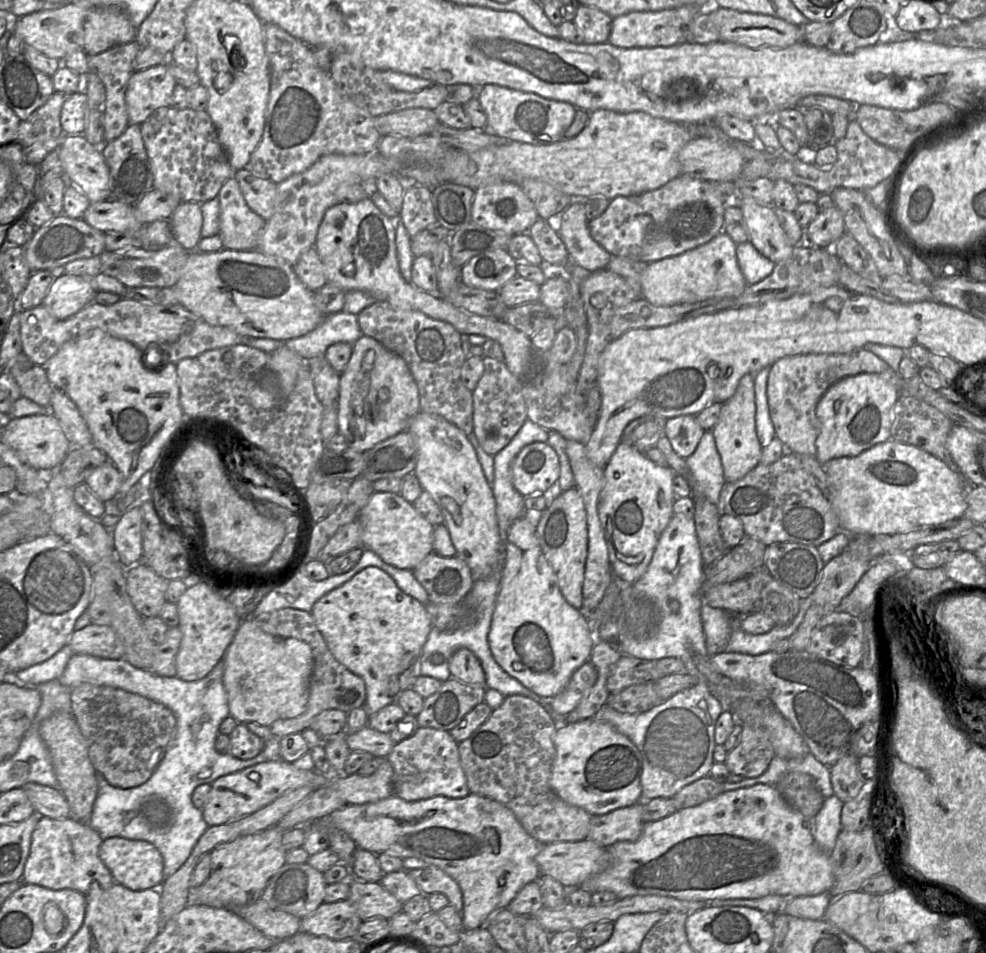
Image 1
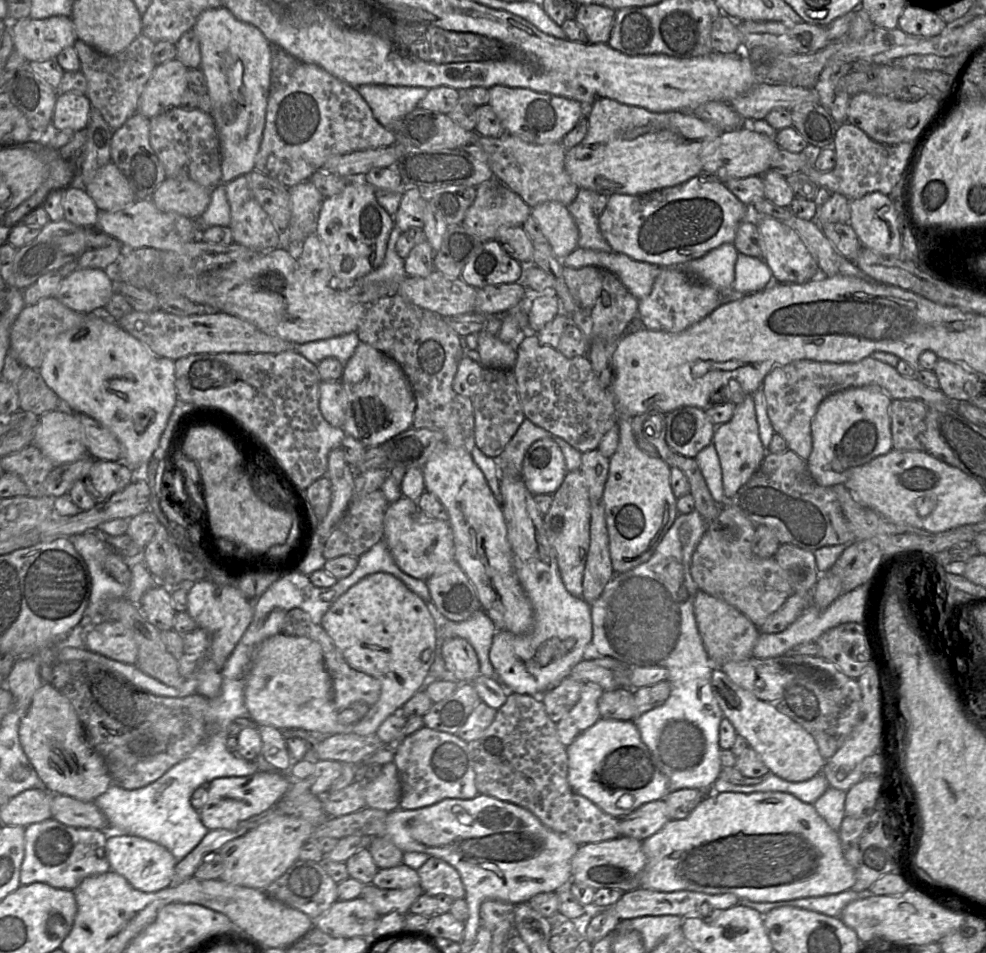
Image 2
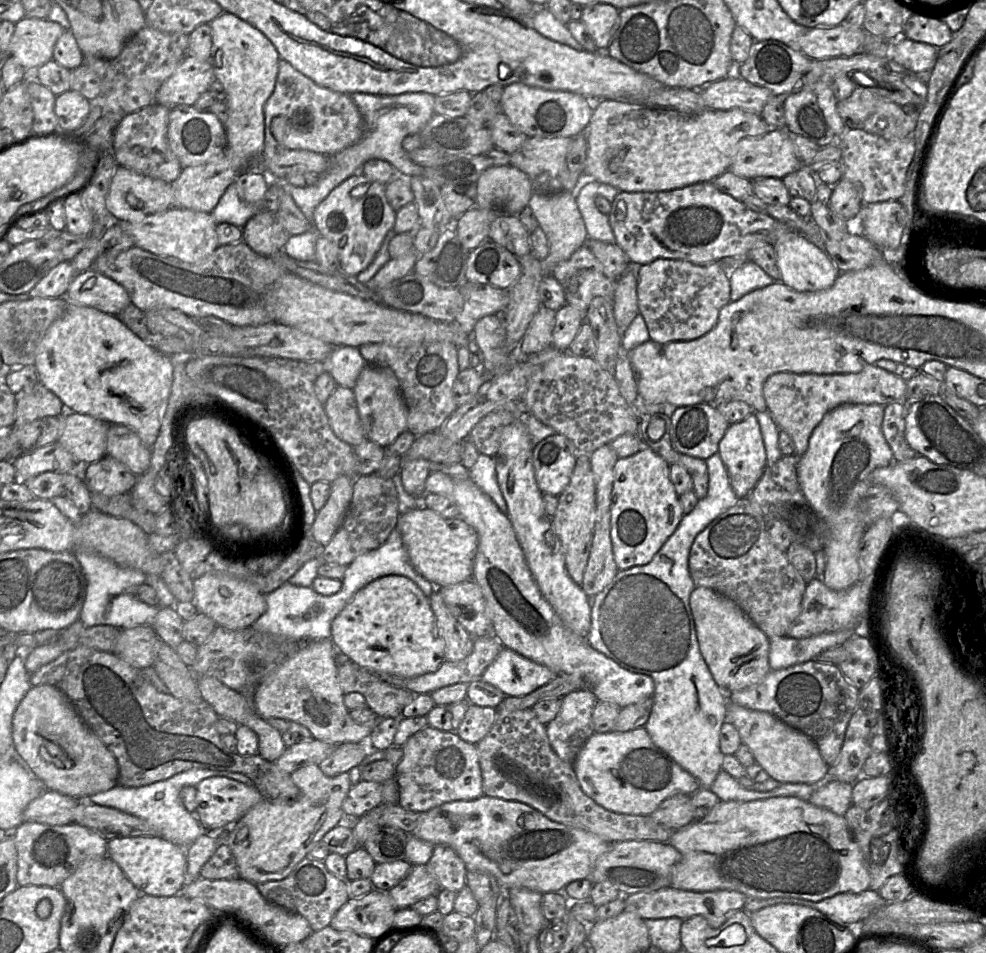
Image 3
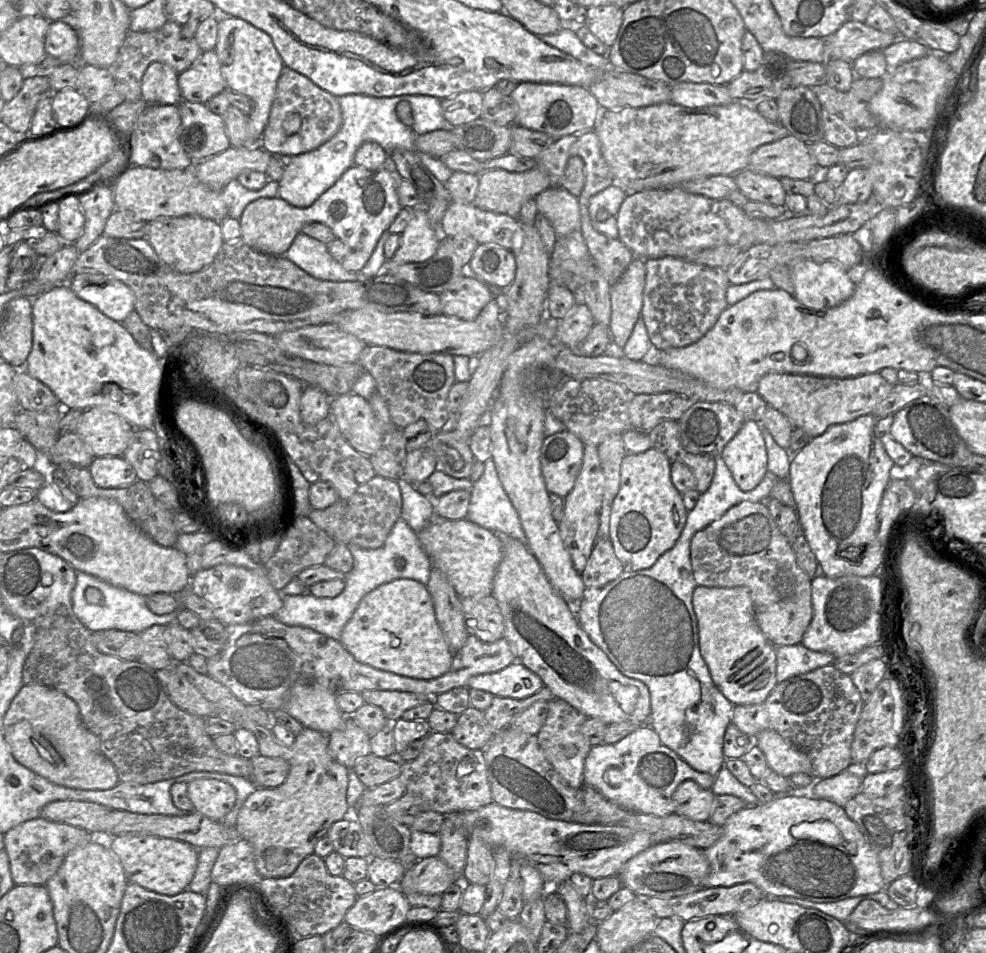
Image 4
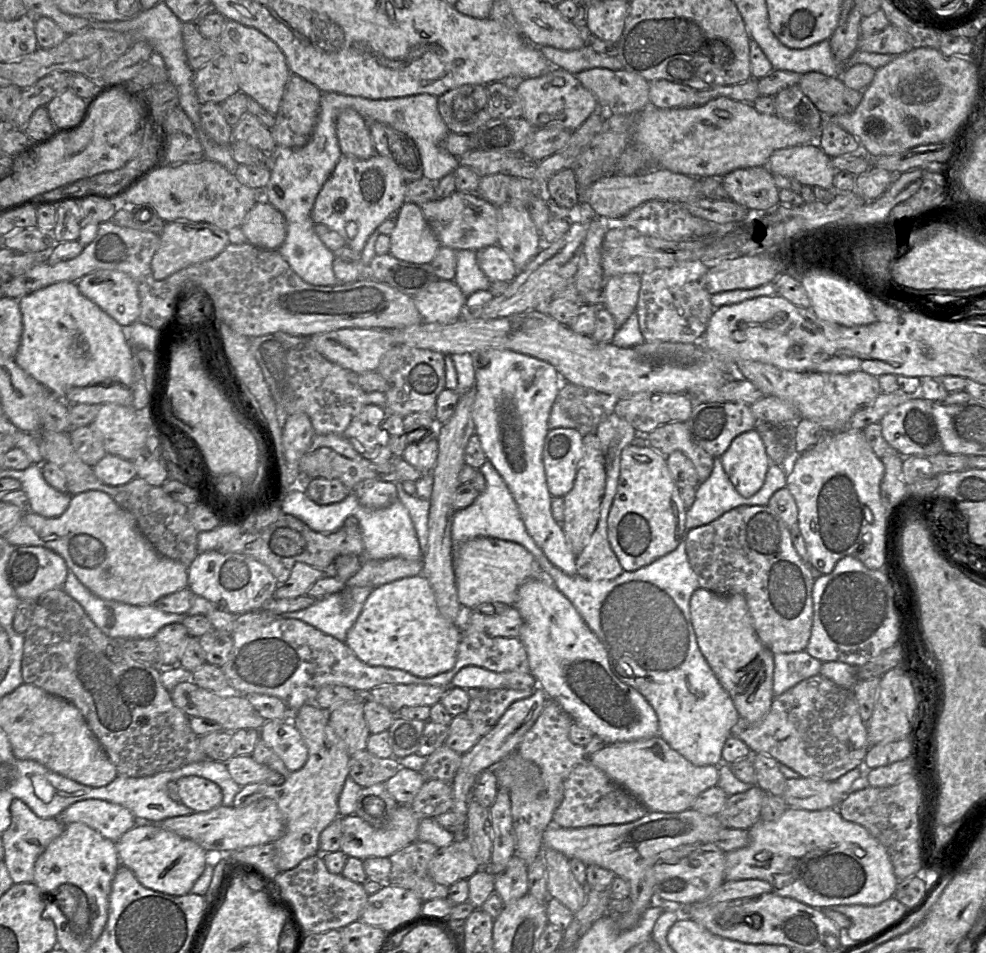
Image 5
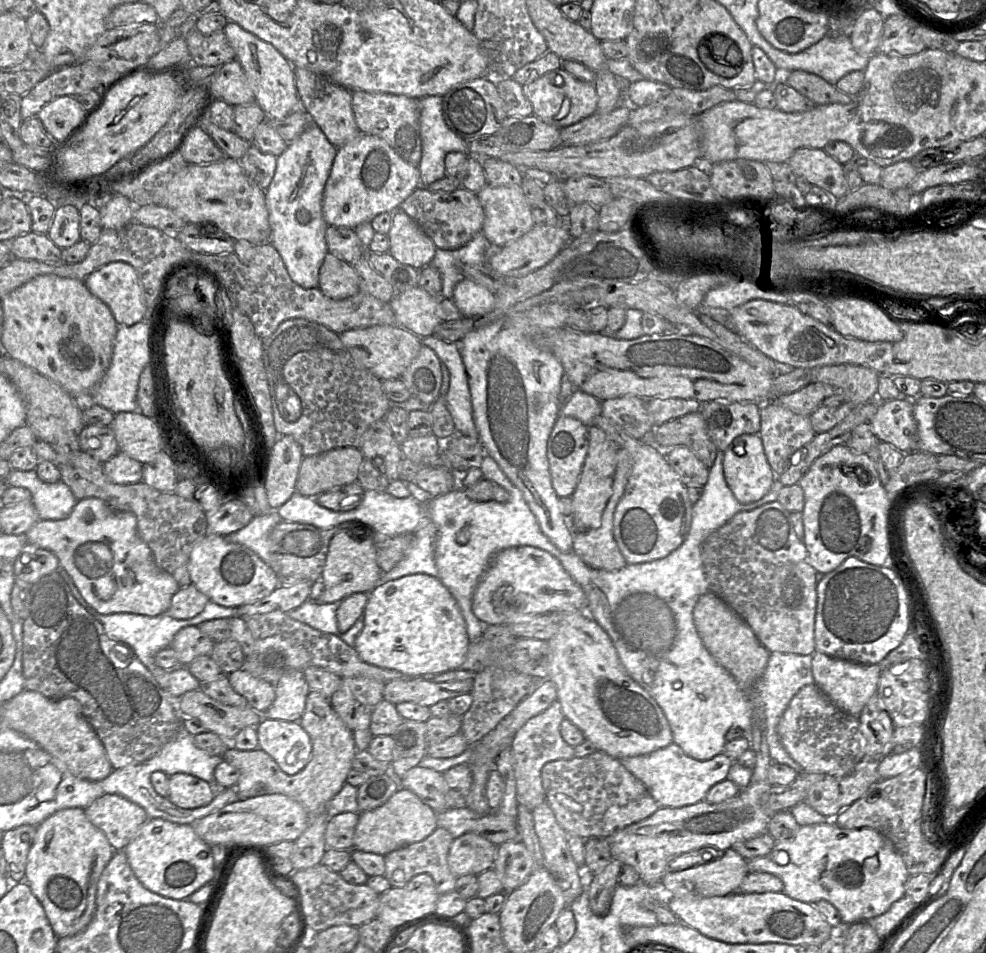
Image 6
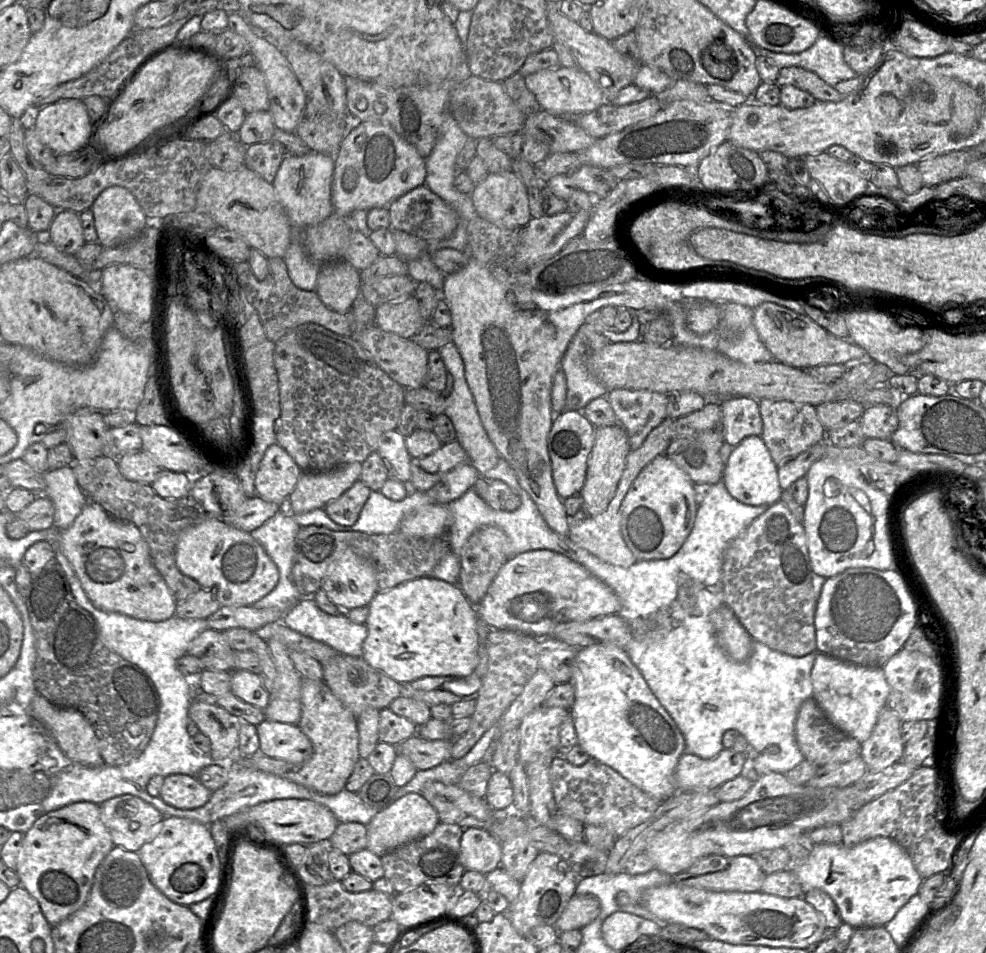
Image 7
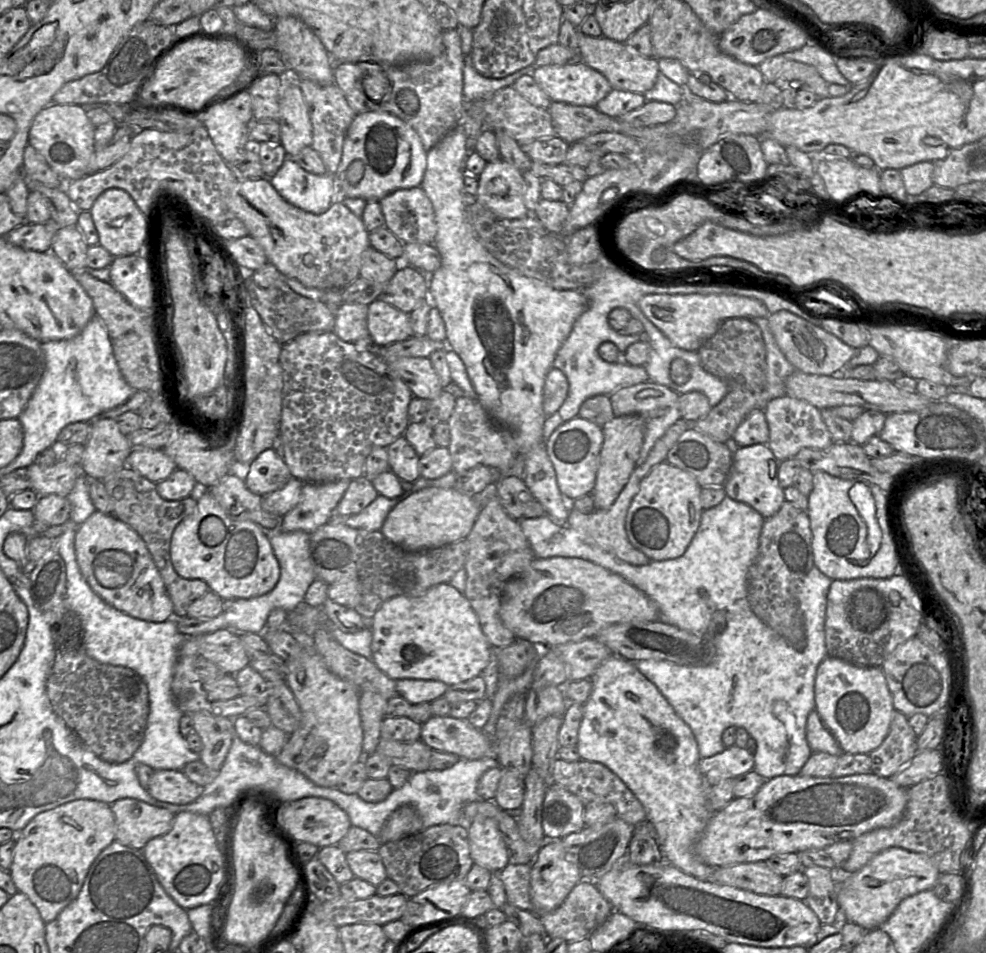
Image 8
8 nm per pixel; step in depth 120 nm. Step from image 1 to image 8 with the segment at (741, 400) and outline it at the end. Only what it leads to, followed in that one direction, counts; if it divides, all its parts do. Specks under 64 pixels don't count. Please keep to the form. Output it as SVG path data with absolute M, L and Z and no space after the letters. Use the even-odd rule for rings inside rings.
M767 444L740 447L733 455L730 473L723 485L726 495L733 500L748 504L764 518L773 516L785 501L784 489L777 477L778 464L779 461Z

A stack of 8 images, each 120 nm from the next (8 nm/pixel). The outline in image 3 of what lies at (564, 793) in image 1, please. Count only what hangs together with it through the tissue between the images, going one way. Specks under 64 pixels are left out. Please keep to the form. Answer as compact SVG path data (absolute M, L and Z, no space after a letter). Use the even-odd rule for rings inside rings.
M644 726L626 732L594 732L578 753L573 768L588 797L605 809L620 814L650 815L667 798L676 794L691 795L700 789L698 780L665 750L655 745Z

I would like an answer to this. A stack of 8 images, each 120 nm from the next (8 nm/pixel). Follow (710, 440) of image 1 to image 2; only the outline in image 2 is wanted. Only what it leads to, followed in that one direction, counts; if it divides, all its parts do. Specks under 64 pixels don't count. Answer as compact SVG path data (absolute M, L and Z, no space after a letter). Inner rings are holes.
M713 442L703 448L694 459L701 470L714 500L720 505L725 504L727 498L725 497L723 489L722 470Z

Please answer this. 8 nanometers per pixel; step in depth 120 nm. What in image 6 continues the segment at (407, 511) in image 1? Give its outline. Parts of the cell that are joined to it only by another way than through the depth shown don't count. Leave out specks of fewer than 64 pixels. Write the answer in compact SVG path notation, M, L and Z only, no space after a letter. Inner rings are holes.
M533 546L511 547L495 555L477 585L472 611L485 625L527 622L547 613L586 612L587 598L582 588L549 552Z

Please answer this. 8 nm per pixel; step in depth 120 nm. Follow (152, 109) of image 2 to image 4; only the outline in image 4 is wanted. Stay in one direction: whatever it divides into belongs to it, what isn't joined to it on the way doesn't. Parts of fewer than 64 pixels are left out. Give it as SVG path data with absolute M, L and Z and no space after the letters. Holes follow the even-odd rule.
M202 52L188 69L178 74L178 85L182 100L188 102L205 104L223 92L227 85L216 52Z

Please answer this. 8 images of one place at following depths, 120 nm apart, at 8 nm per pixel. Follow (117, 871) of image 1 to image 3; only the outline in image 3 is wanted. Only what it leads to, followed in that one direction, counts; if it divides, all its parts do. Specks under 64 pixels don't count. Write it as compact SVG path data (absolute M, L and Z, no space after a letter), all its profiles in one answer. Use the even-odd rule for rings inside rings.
M118 837L107 840L107 855L115 861L140 893L174 896L187 882L186 849L161 837Z

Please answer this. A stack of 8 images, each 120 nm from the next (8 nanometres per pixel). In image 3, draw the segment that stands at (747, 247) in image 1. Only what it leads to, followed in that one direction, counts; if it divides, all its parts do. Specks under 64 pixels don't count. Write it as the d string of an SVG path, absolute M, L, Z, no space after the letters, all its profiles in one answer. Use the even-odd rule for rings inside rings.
M736 259L729 273L730 300L737 301L753 290L771 285L775 280L748 259Z

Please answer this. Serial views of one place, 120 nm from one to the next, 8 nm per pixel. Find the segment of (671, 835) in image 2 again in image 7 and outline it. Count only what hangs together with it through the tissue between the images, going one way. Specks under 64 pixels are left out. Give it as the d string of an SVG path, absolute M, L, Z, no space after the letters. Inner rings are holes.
M881 836L854 846L815 844L805 860L793 861L787 870L796 875L803 894L811 889L826 892L837 905L842 922L853 928L885 926L918 894L923 882L907 851L896 841Z

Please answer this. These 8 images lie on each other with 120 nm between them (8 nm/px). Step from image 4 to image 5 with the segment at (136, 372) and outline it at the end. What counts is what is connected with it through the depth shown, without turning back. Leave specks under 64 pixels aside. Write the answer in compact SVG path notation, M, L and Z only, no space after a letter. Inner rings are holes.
M73 282L51 284L18 301L23 330L14 360L26 373L68 405L131 406L134 348L126 329L85 297Z

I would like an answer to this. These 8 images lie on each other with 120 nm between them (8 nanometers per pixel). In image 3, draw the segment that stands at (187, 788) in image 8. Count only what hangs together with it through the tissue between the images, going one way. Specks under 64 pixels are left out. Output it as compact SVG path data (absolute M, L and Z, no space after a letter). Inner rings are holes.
M226 777L203 779L195 787L195 816L205 831L238 822L263 799L254 785L246 785Z

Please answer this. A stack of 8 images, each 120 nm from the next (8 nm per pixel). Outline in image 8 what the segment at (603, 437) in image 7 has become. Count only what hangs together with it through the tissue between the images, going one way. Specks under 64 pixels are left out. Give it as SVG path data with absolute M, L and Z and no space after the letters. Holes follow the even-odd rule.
M638 414L614 417L602 426L604 441L599 454L596 481L591 495L595 510L609 508L627 484L636 468L646 433L645 420Z

